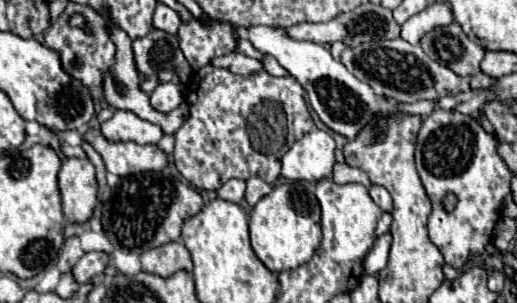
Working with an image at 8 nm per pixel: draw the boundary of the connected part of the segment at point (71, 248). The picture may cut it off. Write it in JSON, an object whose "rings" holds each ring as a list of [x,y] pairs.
{"rings":[[[71,236],[65,240],[63,248],[61,248],[61,254],[59,254],[59,270],[61,272],[71,272],[71,268],[75,266],[75,262],[83,256],[85,252],[81,250],[81,244],[79,244],[79,238],[77,236]]]}

